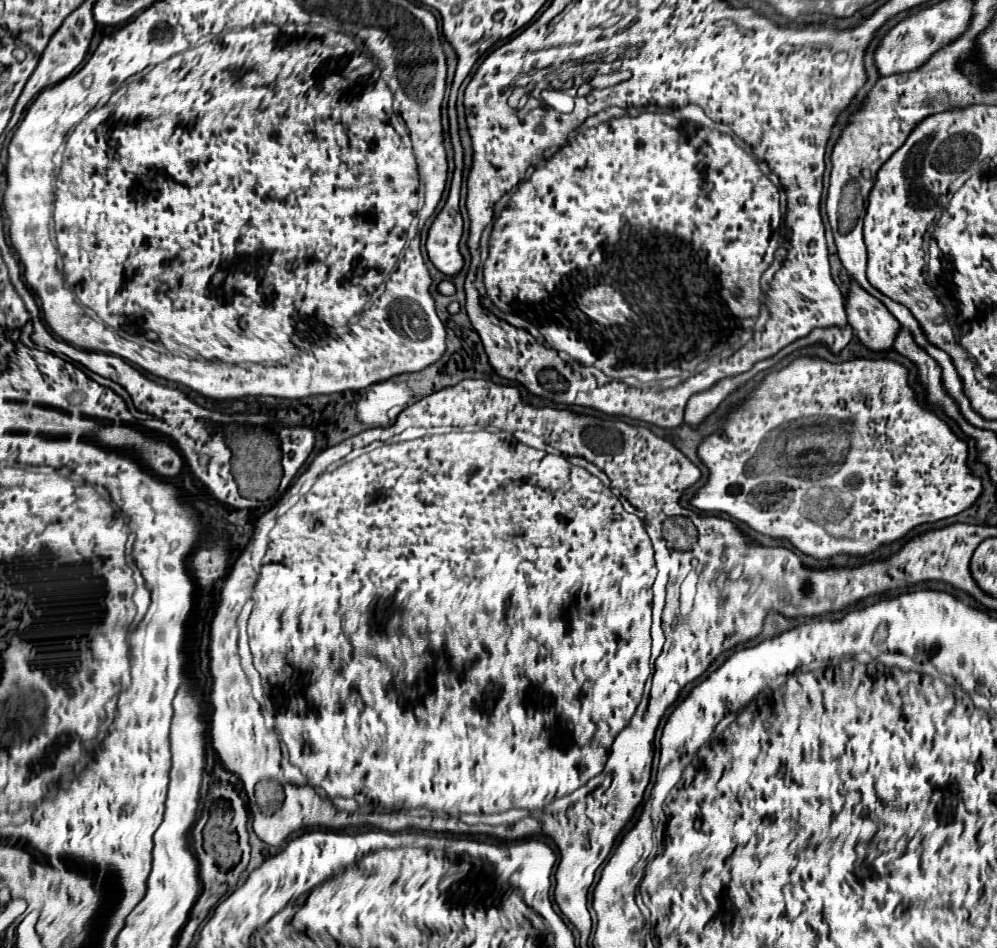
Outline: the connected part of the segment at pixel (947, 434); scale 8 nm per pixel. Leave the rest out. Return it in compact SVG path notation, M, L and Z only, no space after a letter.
M886 355L873 359L858 358L857 361L847 363L827 363L821 359L799 359L793 361L787 369L781 369L779 373L773 373L765 379L761 389L757 389L751 399L737 405L737 409L731 413L723 427L721 435L711 435L699 445L699 457L709 469L709 481L705 487L697 491L691 505L701 511L717 511L727 513L739 523L749 525L751 529L769 535L769 537L787 537L799 551L813 555L815 559L827 559L837 553L853 553L853 555L865 555L875 551L883 543L891 543L907 535L913 527L923 523L935 523L945 517L953 517L965 509L969 509L975 499L981 495L981 479L977 479L967 469L967 443L951 433L951 429L934 410L923 406L918 394L908 384L908 369L892 361Z

